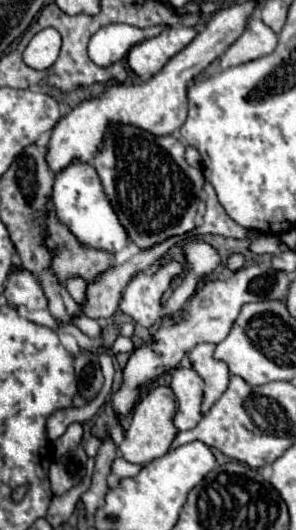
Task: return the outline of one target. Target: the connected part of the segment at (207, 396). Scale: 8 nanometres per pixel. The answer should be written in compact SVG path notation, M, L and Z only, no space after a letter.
M198 344L188 352L192 368L206 382L202 412L210 410L210 406L224 394L228 388L228 366L222 360L214 360L214 344Z

